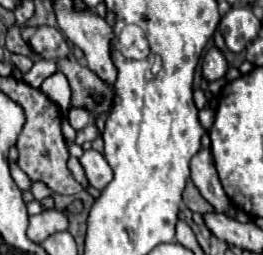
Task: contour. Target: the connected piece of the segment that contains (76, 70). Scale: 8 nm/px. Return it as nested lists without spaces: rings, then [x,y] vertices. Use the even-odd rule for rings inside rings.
[[[59,59],[59,71],[67,77],[71,85],[71,105],[85,107],[93,115],[105,115],[113,101],[113,87],[105,85],[93,71],[79,67],[75,59]]]

